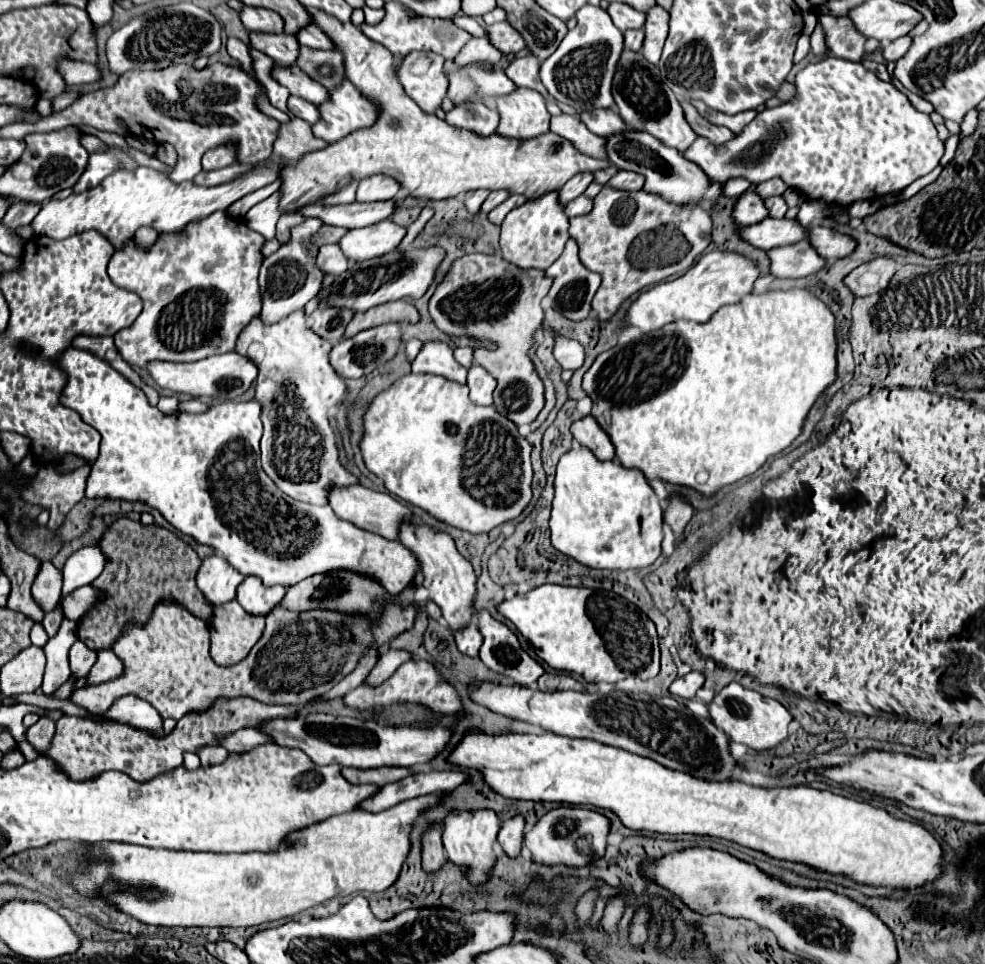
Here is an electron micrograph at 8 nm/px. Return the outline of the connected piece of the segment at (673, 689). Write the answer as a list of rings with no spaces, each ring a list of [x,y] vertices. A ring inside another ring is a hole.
[[[690,671],[684,677],[678,677],[672,685],[670,685],[670,693],[684,697],[684,699],[692,699],[696,697],[696,691],[704,685],[704,675],[700,671]]]

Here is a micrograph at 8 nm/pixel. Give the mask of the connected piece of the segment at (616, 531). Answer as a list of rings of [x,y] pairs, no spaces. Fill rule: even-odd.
[[[574,447],[568,451],[556,469],[554,481],[554,501],[552,501],[552,515],[550,515],[550,537],[556,551],[562,555],[572,557],[574,561],[592,567],[592,569],[642,569],[650,567],[660,557],[660,543],[662,543],[662,507],[638,469],[624,469],[616,461],[598,461],[588,449]]]

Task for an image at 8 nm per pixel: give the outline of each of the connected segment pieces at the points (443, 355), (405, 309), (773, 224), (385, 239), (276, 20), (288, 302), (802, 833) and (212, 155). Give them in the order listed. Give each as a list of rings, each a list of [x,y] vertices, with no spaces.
[[[430,341],[424,343],[422,351],[412,363],[412,373],[424,373],[424,375],[440,375],[444,379],[466,383],[466,369],[454,359],[452,349],[446,343]]]
[[[394,301],[386,305],[378,305],[374,309],[368,309],[364,313],[356,313],[354,319],[348,323],[344,337],[352,337],[364,329],[384,325],[384,323],[400,323],[400,321],[410,321],[416,323],[420,319],[416,307],[408,301]]]
[[[764,219],[754,225],[738,225],[738,235],[742,241],[758,247],[758,249],[772,249],[796,243],[808,237],[808,229],[800,227],[796,219]]]
[[[384,219],[364,229],[350,229],[342,237],[340,247],[350,261],[364,261],[394,251],[402,243],[404,235],[406,229],[402,225]]]
[[[242,7],[240,9],[240,21],[248,31],[258,31],[258,33],[282,33],[284,31],[284,21],[278,13],[262,7]]]
[[[308,219],[302,225],[296,225],[290,233],[290,241],[286,241],[276,253],[264,259],[260,269],[260,291],[262,291],[262,319],[264,323],[276,323],[290,313],[302,309],[322,287],[322,271],[316,265],[318,249],[296,249],[312,247],[312,235],[322,227],[320,219]]]
[[[468,733],[460,745],[452,751],[450,763],[460,767],[480,769],[486,783],[508,799],[528,801],[556,801],[568,805],[588,805],[596,809],[608,809],[618,815],[624,827],[632,831],[652,831],[662,835],[710,835],[720,837],[742,847],[766,853],[768,857],[802,863],[816,871],[842,875],[862,885],[890,887],[890,889],[920,889],[934,883],[944,873],[942,847],[918,823],[902,821],[888,815],[884,809],[876,809],[868,803],[846,799],[830,791],[818,791],[812,787],[780,787],[760,789],[742,781],[704,781],[682,771],[672,771],[660,763],[632,755],[630,751],[594,743],[592,739],[570,739],[554,733],[544,735],[484,735]]]
[[[228,141],[228,143],[220,145],[220,147],[214,147],[214,149],[206,151],[204,157],[202,157],[202,167],[206,171],[228,167],[228,165],[234,165],[234,163],[238,163],[238,159],[236,159],[236,143],[234,141]]]

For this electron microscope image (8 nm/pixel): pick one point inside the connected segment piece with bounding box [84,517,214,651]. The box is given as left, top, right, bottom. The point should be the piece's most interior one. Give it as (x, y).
(145, 564)

